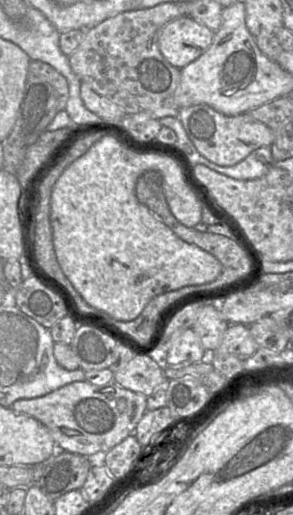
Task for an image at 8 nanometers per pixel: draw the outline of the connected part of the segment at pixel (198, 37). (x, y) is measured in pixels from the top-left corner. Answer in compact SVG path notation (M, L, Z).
M189 16L168 22L159 32L158 46L170 64L182 69L212 44L215 32Z

